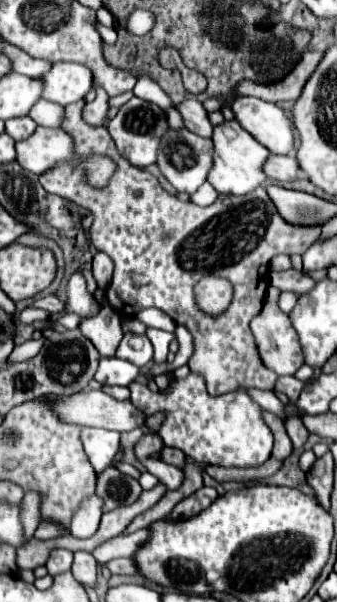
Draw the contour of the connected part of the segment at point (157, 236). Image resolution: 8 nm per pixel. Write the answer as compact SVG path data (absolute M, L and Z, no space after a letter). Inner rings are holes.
M84 101L66 107L66 125L62 125L62 129L74 137L78 153L106 153L108 157L114 157L118 165L114 181L108 189L98 193L96 189L86 189L86 185L82 185L82 173L74 173L70 165L60 165L58 169L44 173L40 183L48 193L60 195L92 213L90 241L114 261L114 275L106 289L108 303L126 317L128 311L134 313L146 307L158 307L178 325L186 325L196 345L188 367L204 377L210 395L248 387L274 389L278 377L258 361L248 323L262 309L270 259L280 253L304 253L306 247L320 237L320 225L288 225L264 187L242 197L220 195L210 207L182 201L162 189L152 173L134 167L128 159L120 157L108 129L88 125L82 119L82 107ZM206 275L228 279L234 289L230 307L218 317L198 315L194 287Z

